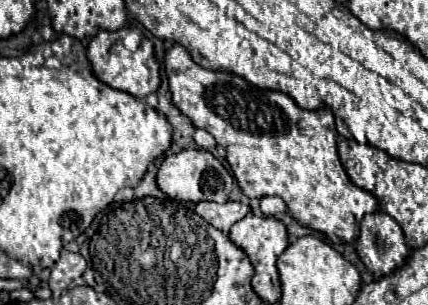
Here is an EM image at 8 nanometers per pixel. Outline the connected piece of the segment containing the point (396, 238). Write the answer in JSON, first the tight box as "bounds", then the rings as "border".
{"bounds":[357,211,411,277],"border":[[[379,211],[365,215],[357,239],[357,253],[375,277],[383,277],[399,271],[407,263],[411,249],[405,243],[399,223]]]}

